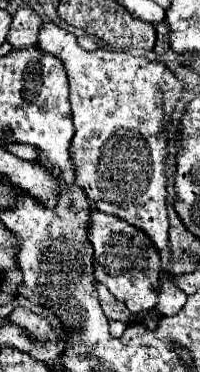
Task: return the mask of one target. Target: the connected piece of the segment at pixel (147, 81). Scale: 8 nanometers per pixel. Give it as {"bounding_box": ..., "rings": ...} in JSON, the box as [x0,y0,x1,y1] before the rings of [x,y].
{"bounding_box":[38,23,184,279],"rings":[[[44,23],[38,37],[38,47],[64,63],[70,83],[70,105],[76,135],[72,139],[72,161],[76,165],[76,183],[84,187],[88,199],[96,209],[108,215],[116,215],[130,225],[142,229],[160,253],[160,269],[168,279],[170,271],[170,243],[168,243],[168,217],[166,217],[166,135],[160,135],[168,127],[168,119],[176,101],[182,95],[184,83],[172,75],[172,71],[160,61],[148,61],[124,51],[84,51],[80,49],[76,35],[58,27],[56,23]]]}

